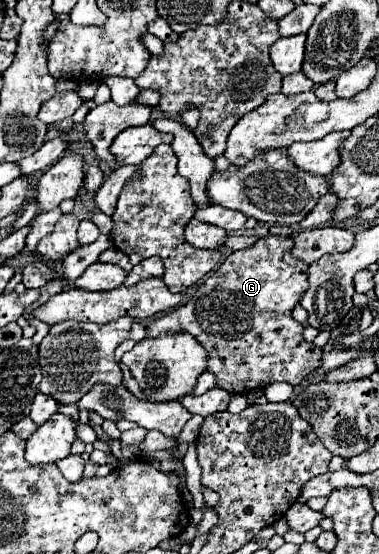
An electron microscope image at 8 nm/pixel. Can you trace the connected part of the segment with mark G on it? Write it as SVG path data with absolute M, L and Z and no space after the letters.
M264 237L254 247L234 251L228 255L216 271L196 289L196 293L174 311L152 319L146 325L146 337L160 337L166 333L190 333L208 351L208 371L216 377L218 387L228 393L248 393L268 387L270 383L286 381L300 385L312 371L322 365L322 349L304 341L304 327L292 319L292 309L308 289L306 271L308 265L292 255L292 239L288 237Z

